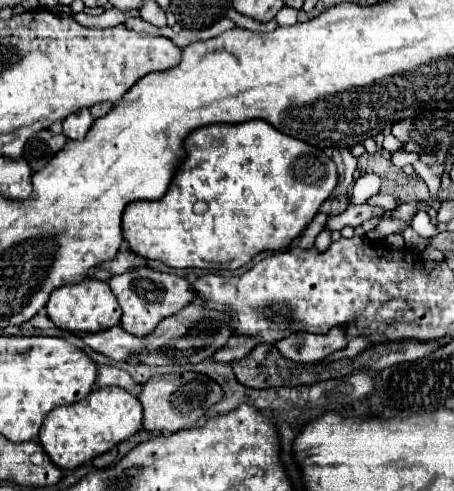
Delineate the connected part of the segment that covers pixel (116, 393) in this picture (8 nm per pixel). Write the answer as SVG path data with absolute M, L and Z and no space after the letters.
M101 387L91 391L79 403L57 407L55 411L51 411L43 421L39 441L43 443L49 459L59 469L75 469L135 435L141 429L141 423L143 411L137 397L121 387Z

